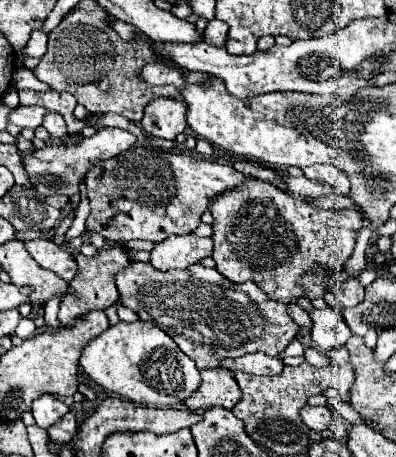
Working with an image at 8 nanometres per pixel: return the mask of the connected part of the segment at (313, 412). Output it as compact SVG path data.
M305 405L301 409L301 419L303 423L313 429L313 431L321 431L321 407L311 407L311 405Z

